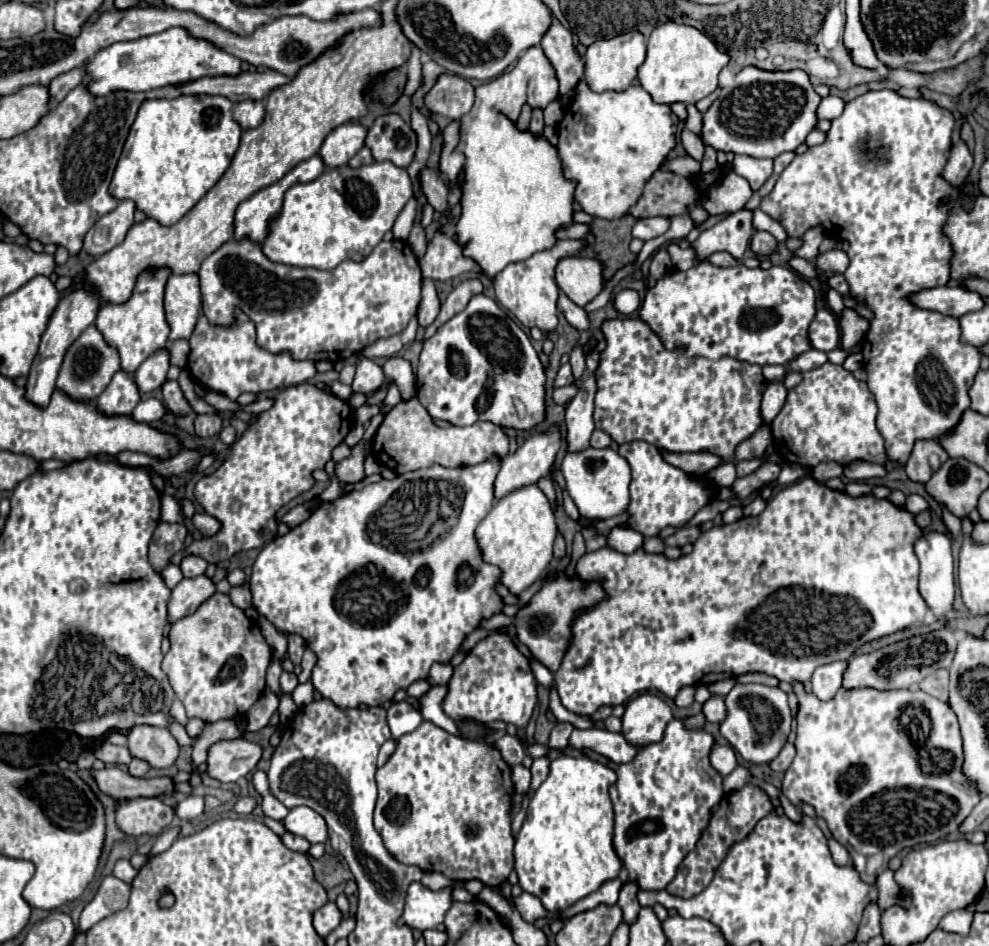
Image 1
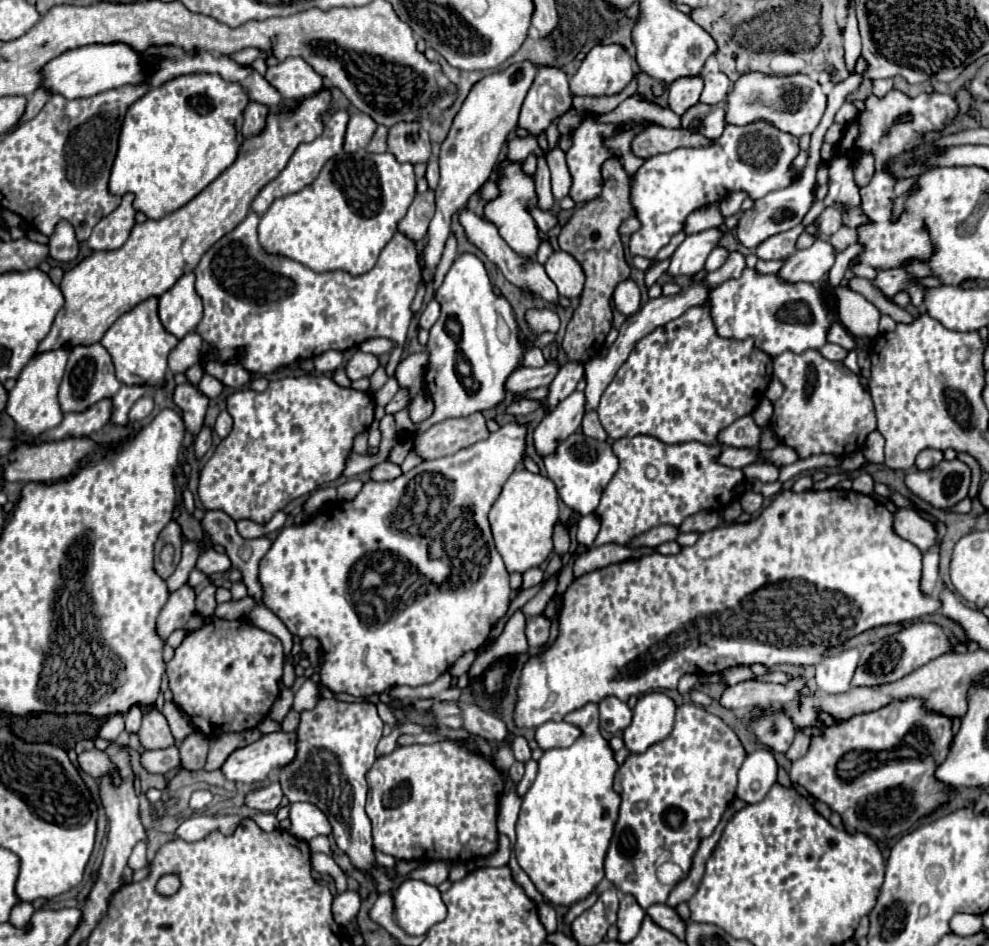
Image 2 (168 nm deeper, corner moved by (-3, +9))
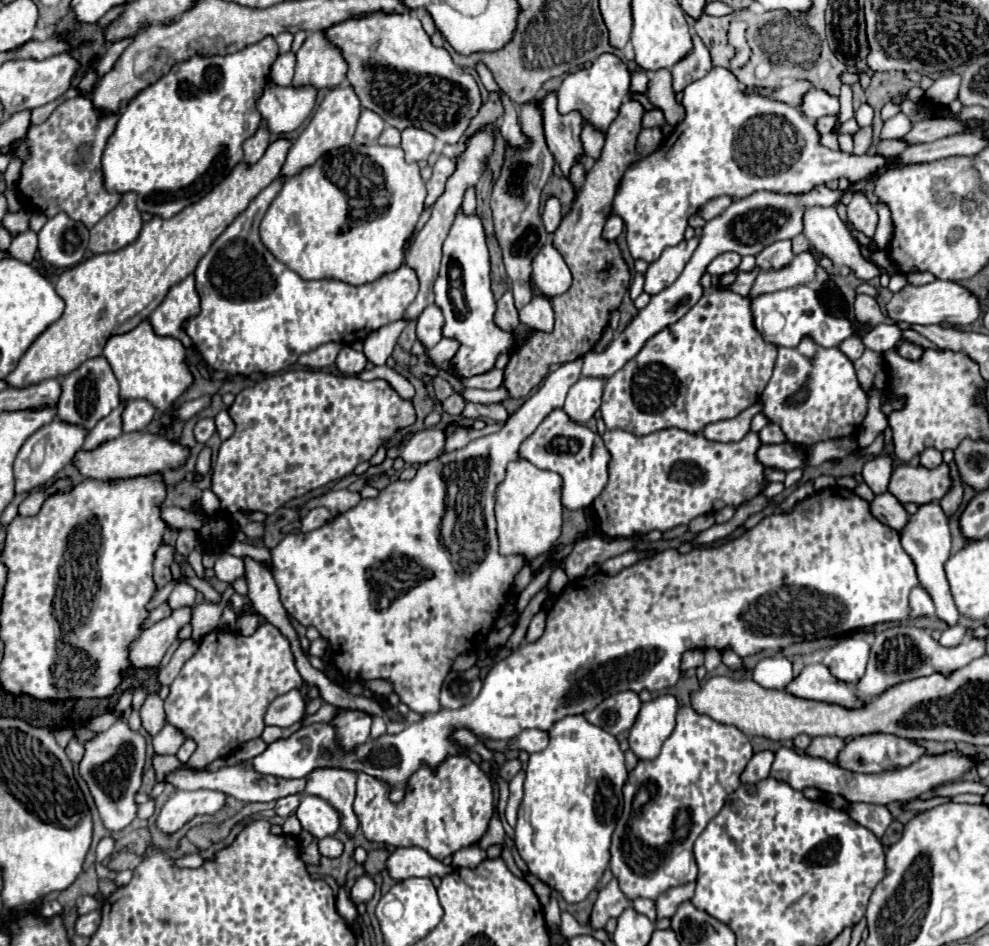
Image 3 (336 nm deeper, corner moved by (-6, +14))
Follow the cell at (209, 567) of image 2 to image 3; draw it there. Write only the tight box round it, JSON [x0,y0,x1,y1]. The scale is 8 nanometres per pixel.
[214,552,246,584]

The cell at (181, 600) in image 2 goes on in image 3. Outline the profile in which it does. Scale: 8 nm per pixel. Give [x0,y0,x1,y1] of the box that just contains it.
[128,608,192,668]

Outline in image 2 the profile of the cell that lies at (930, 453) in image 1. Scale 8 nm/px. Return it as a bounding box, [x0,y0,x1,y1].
[917,449,943,471]

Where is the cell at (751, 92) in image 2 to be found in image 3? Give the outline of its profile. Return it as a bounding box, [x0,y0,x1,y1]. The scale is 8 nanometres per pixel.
[802,90,840,120]

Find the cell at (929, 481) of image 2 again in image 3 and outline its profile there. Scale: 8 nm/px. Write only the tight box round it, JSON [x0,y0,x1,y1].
[888,463,950,504]

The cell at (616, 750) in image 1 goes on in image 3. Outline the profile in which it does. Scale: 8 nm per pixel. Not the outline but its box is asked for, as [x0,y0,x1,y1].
[508,730,548,752]

